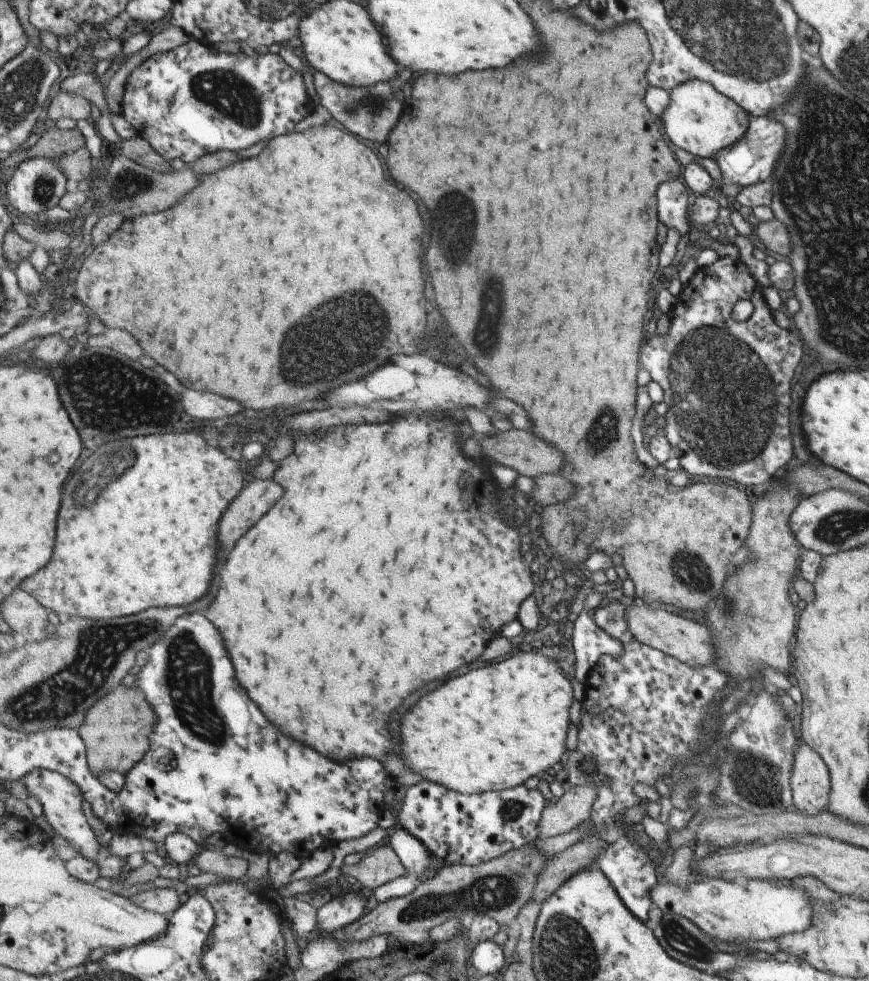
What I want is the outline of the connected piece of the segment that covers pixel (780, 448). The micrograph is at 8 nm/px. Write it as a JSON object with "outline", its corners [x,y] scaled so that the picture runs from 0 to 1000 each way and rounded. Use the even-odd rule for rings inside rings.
{"outline":[[[827,262],[818,270],[804,272],[799,277],[797,282],[784,292],[783,299],[778,302],[777,310],[770,320],[770,334],[764,341],[751,343],[740,357],[738,357],[738,371],[748,380],[749,386],[755,388],[763,398],[763,410],[769,414],[764,423],[764,445],[774,457],[776,465],[779,467],[784,479],[794,487],[811,485],[811,487],[834,487],[843,489],[855,495],[873,495],[887,489],[896,477],[901,477],[910,463],[910,444],[908,444],[908,387],[913,385],[913,379],[917,371],[922,369],[924,363],[924,353],[922,347],[910,340],[908,335],[899,335],[890,327],[887,316],[880,308],[877,296],[862,277],[855,267],[849,264],[843,265],[840,262]],[[853,305],[860,305],[868,314],[865,319],[855,329],[845,328],[841,322],[842,312]]]}

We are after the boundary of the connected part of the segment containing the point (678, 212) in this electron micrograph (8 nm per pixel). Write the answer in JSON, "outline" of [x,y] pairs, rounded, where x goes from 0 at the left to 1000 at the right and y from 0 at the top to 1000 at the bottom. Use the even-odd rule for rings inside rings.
{"outline":[[[781,182],[768,183],[756,192],[756,220],[768,232],[789,242],[793,234],[791,202],[793,193]]]}

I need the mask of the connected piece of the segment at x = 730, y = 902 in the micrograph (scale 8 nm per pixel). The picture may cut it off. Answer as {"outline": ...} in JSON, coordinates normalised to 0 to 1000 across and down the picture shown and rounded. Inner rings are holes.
{"outline":[[[759,894],[749,908],[754,929],[758,932],[777,931],[791,936],[803,944],[815,955],[824,956],[843,965],[843,958],[856,960],[865,958],[893,957],[899,953],[921,951],[932,943],[931,916],[925,908],[907,901],[908,897],[812,896],[783,905]]]}

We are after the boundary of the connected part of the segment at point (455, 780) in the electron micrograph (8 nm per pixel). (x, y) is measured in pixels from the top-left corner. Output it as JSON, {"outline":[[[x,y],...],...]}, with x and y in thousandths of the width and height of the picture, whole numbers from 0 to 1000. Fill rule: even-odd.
{"outline":[[[616,663],[542,683],[512,695],[507,701],[489,707],[461,736],[461,754],[467,781],[487,794],[512,800],[533,809],[580,806],[604,799],[609,793],[632,785],[652,772],[652,746],[657,738],[655,722],[659,699],[648,689],[650,678],[616,667]]]}

